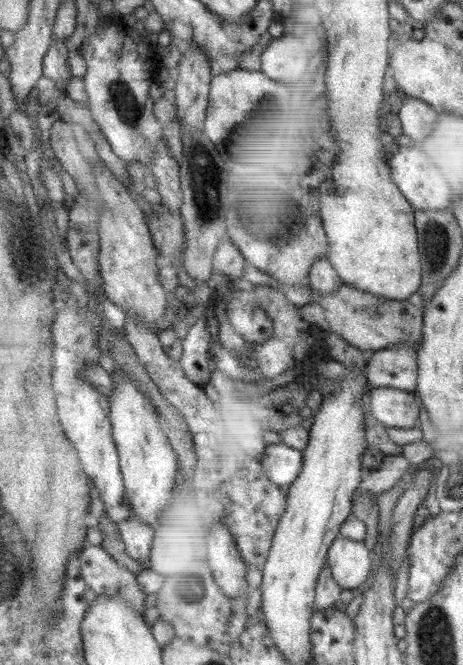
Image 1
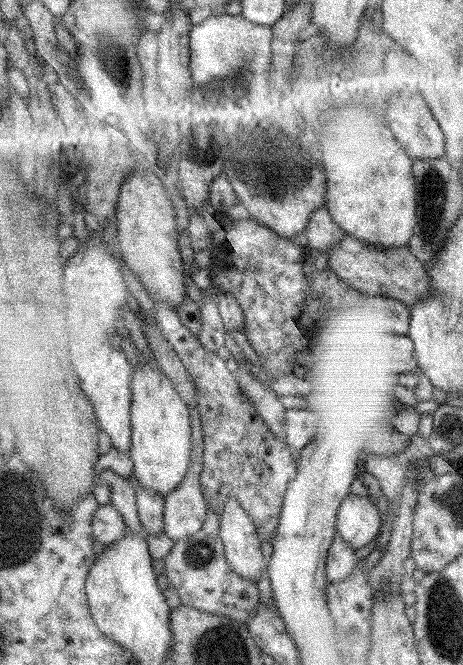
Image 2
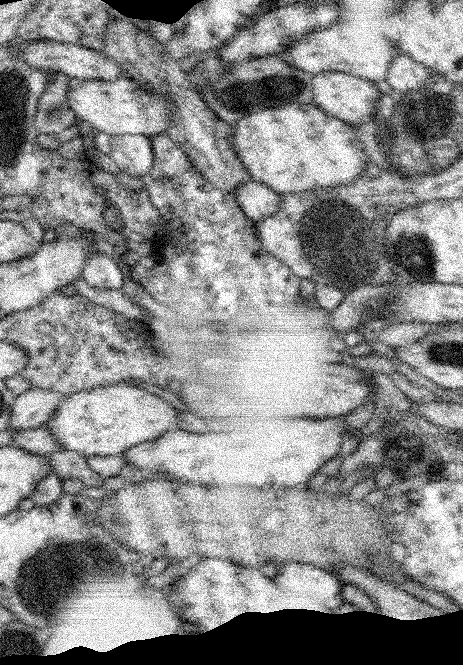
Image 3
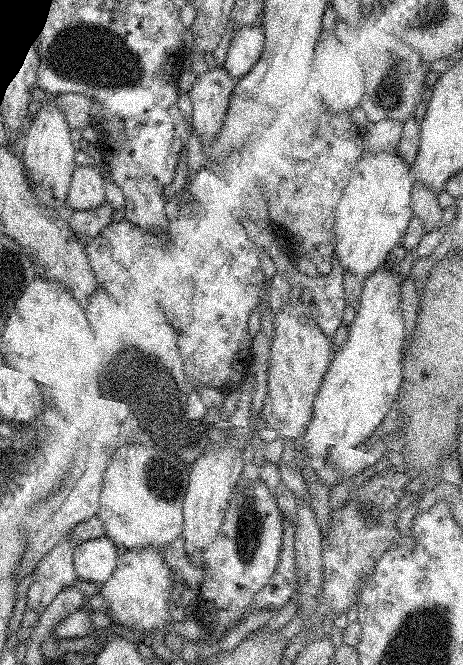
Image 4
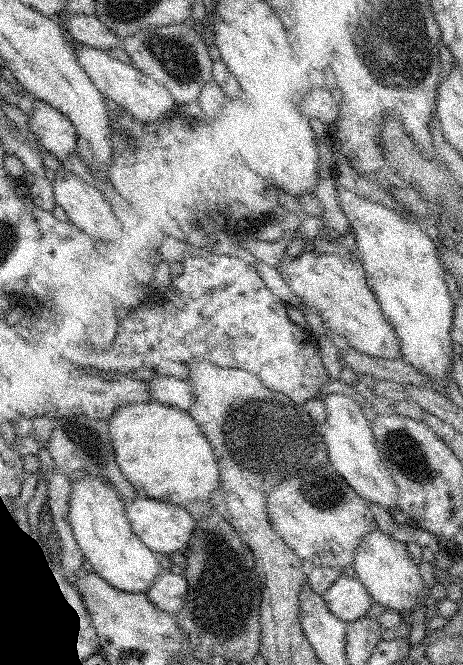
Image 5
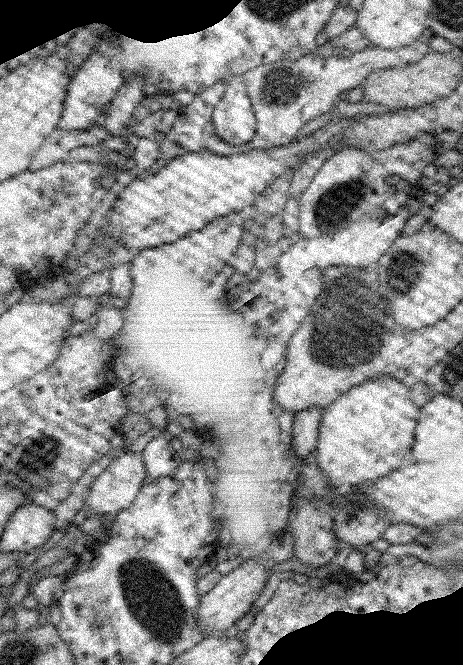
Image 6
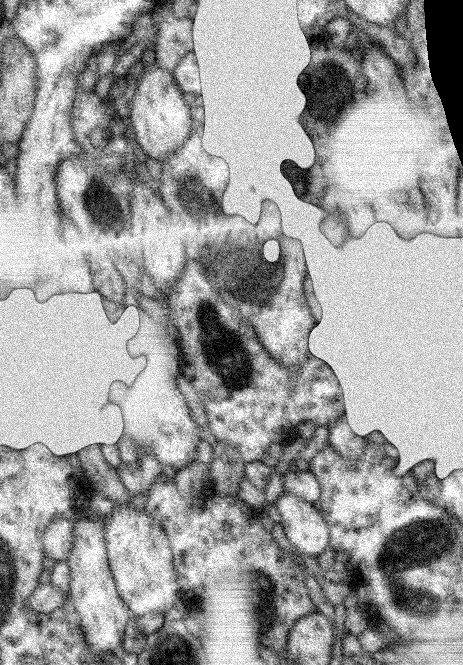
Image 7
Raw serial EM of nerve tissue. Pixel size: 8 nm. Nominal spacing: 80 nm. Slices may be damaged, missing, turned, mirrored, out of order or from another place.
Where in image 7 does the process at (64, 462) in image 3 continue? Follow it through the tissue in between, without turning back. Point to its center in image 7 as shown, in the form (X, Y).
(59, 538)

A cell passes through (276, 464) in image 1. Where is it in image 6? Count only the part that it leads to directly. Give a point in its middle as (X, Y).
(160, 458)

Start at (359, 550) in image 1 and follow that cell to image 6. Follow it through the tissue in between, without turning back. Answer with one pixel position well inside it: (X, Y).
(114, 489)

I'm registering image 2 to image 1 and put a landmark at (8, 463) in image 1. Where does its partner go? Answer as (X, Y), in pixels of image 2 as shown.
(22, 422)

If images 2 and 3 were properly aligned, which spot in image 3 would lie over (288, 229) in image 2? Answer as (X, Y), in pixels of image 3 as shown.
(275, 236)

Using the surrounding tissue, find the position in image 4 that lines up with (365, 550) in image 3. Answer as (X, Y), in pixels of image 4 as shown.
(461, 509)

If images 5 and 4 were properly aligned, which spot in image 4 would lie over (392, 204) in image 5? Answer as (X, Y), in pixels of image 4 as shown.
(400, 336)

